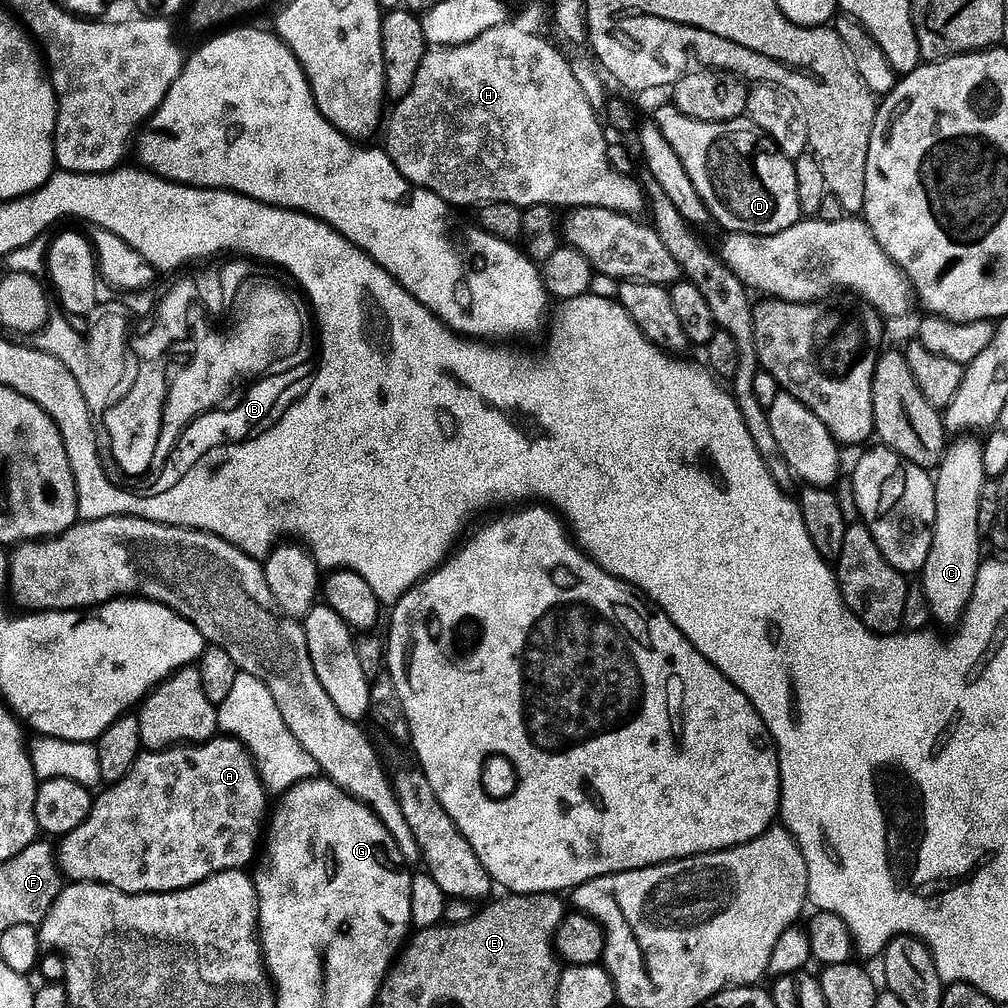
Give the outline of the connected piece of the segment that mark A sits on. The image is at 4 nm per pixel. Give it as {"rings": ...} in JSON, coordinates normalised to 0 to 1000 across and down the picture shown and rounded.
{"rings":[[[218,728],[213,733],[193,740],[169,741],[157,746],[140,745],[133,760],[129,760],[129,768],[125,768],[125,772],[121,772],[121,776],[104,781],[102,784],[104,786],[100,790],[96,789],[92,793],[91,803],[85,815],[81,815],[81,819],[77,819],[77,823],[63,830],[59,834],[60,841],[58,837],[55,842],[56,854],[60,857],[60,868],[63,870],[64,874],[72,877],[104,877],[113,883],[127,885],[131,889],[146,885],[176,885],[182,881],[198,877],[204,871],[217,865],[245,862],[247,860],[245,857],[249,858],[255,852],[256,838],[260,833],[260,822],[263,820],[264,807],[267,805],[268,787],[258,774],[258,766],[246,743],[227,729]]]}

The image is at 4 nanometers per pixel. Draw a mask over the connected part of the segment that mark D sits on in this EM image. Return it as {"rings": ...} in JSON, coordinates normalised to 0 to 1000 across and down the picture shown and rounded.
{"rings":[[[652,106],[649,122],[655,127],[677,159],[681,173],[703,206],[707,219],[720,226],[723,231],[738,230],[741,233],[770,233],[782,228],[796,217],[792,194],[786,194],[786,172],[789,171],[788,159],[781,156],[777,149],[768,144],[768,179],[758,179],[760,185],[742,185],[736,190],[736,135],[738,117],[705,123],[681,117],[670,107]]]}

